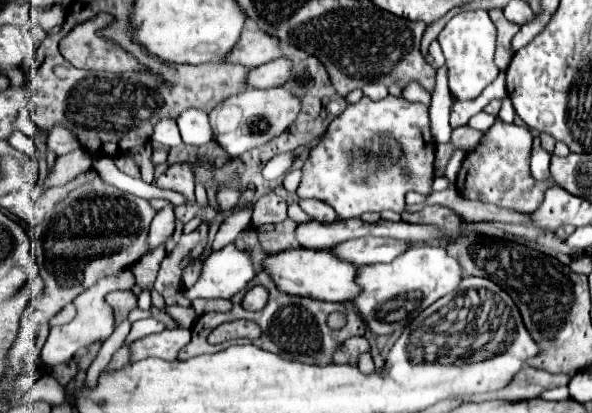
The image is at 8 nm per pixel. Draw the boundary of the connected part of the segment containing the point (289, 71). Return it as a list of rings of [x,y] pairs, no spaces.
[[[277,58],[261,68],[253,68],[249,72],[249,86],[251,88],[273,88],[283,86],[293,76],[293,62],[289,58]]]

